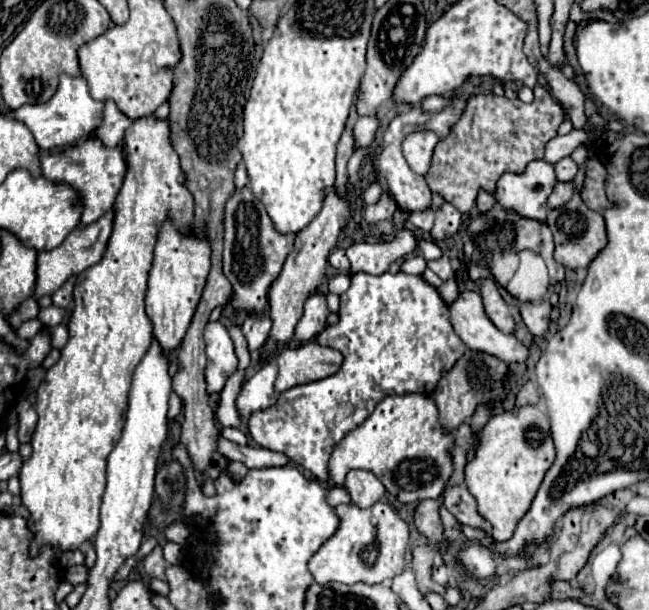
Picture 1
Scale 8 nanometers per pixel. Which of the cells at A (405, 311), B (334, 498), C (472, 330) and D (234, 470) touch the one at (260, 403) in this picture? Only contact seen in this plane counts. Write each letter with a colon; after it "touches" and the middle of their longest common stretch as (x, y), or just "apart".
A: touches (264, 409)
B: apart
C: apart
D: apart

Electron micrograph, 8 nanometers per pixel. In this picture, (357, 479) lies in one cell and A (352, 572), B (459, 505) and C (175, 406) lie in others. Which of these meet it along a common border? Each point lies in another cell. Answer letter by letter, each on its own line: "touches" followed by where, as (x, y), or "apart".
A: touches (366, 507)
B: apart
C: apart

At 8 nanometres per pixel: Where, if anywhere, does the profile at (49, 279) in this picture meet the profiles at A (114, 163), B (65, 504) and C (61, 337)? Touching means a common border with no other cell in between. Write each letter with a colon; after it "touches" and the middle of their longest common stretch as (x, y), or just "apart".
A: touches (97, 218)
B: touches (106, 245)
C: apart

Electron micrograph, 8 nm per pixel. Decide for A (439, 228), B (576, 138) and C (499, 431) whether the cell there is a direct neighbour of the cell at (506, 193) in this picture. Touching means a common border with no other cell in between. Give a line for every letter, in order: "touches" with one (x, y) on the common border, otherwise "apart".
A: apart
B: touches (548, 162)
C: apart

